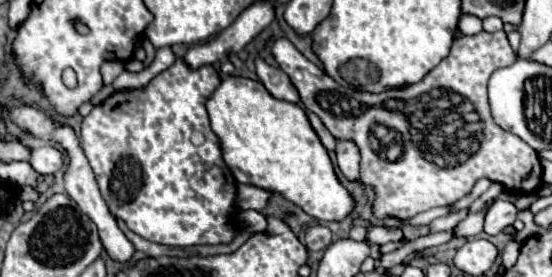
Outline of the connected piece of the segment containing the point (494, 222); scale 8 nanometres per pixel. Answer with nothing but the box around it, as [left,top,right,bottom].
[484,199,518,235]

